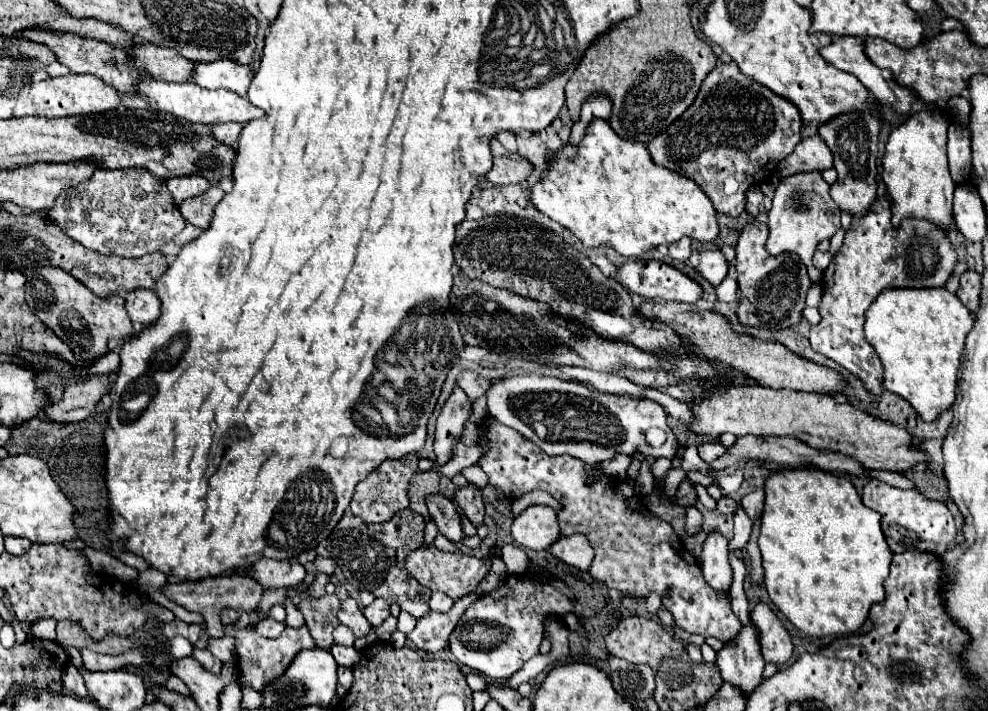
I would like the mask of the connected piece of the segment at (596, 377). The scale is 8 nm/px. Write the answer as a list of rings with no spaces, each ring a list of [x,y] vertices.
[[[562,368],[562,374],[566,374],[572,380],[584,382],[594,386],[600,392],[606,394],[622,394],[622,396],[632,396],[632,398],[650,398],[654,394],[654,388],[640,388],[634,386],[630,380],[624,380],[620,374],[602,374],[602,372],[592,372],[586,368]]]

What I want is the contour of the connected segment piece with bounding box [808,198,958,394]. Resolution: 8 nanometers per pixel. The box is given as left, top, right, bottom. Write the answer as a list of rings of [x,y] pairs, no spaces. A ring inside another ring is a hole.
[[[876,198],[872,202],[872,208],[868,208],[868,212],[864,216],[852,216],[852,224],[850,224],[850,230],[846,232],[846,238],[844,238],[844,244],[842,244],[840,252],[832,258],[830,266],[822,274],[824,294],[822,294],[822,302],[818,306],[818,312],[822,316],[822,320],[816,326],[810,328],[810,336],[808,336],[808,340],[810,340],[810,344],[816,352],[832,358],[834,362],[838,362],[840,366],[850,370],[854,376],[862,378],[864,386],[872,394],[882,392],[882,372],[884,370],[882,370],[878,354],[864,340],[864,332],[862,332],[864,312],[876,300],[880,290],[884,290],[884,288],[914,288],[914,286],[934,288],[934,286],[944,286],[944,282],[952,274],[952,268],[958,260],[956,248],[950,244],[944,228],[940,228],[940,226],[936,226],[928,220],[920,220],[920,218],[904,218],[898,228],[892,228],[890,218],[892,218],[892,200],[890,198]]]

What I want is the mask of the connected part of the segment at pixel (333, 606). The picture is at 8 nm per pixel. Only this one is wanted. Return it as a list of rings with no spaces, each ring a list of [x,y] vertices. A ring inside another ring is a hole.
[[[336,594],[322,596],[318,600],[302,600],[298,602],[298,610],[304,614],[306,626],[310,628],[312,638],[316,640],[316,646],[330,650],[334,644],[332,632],[340,624],[336,612],[340,608],[340,600]]]

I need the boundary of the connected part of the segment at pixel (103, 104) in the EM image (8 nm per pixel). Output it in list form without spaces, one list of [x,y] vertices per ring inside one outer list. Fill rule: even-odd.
[[[66,74],[58,78],[46,78],[42,82],[30,82],[28,88],[18,94],[14,116],[44,116],[44,118],[58,118],[58,116],[78,116],[90,112],[104,112],[114,110],[120,104],[118,92],[104,84],[100,78],[90,74]]]

